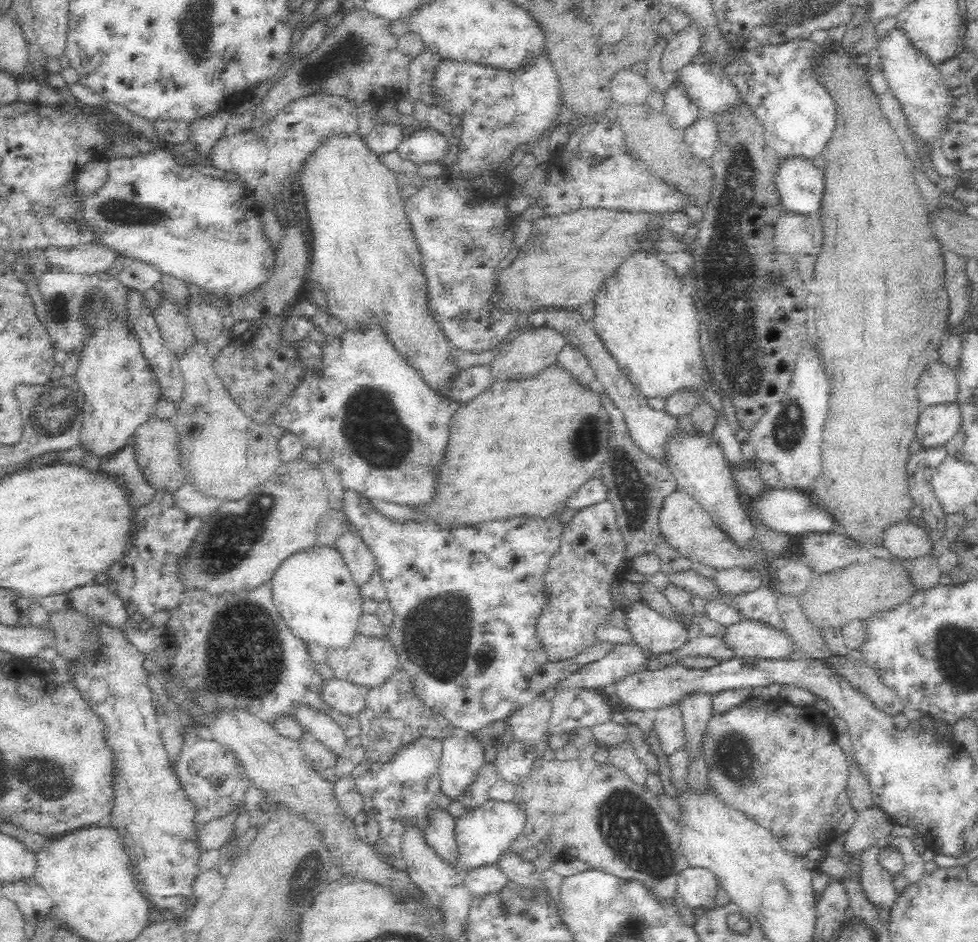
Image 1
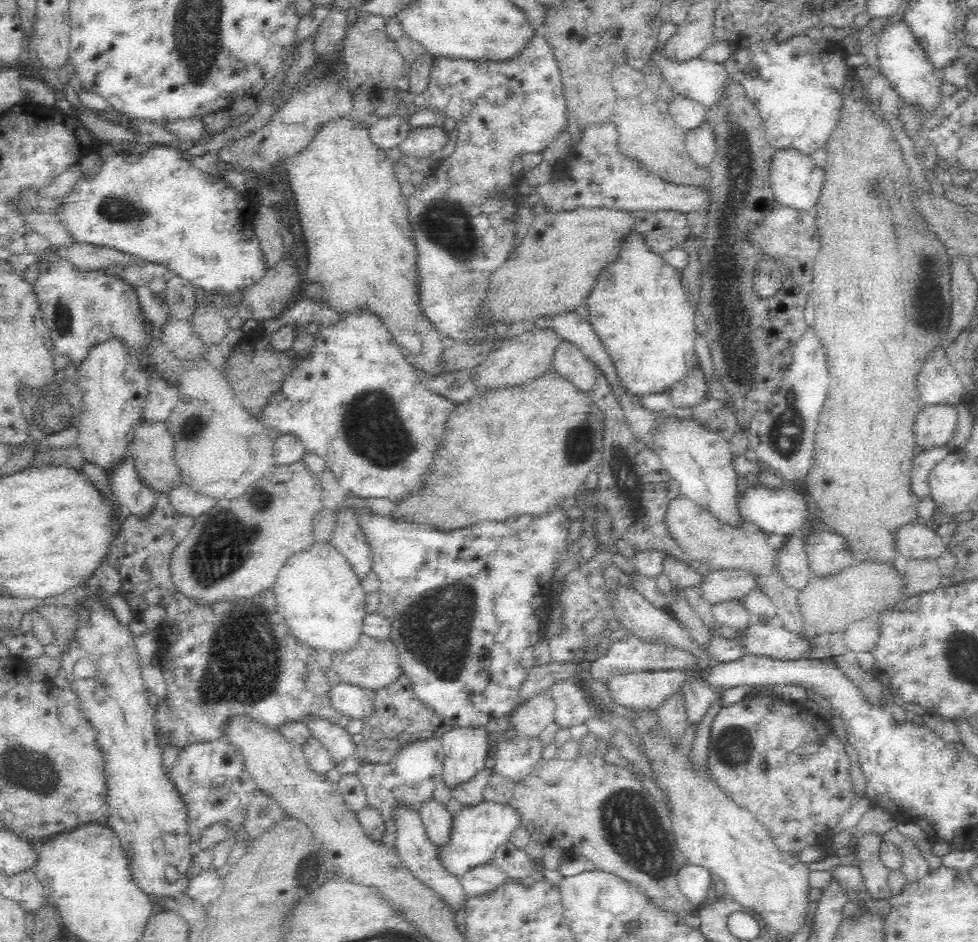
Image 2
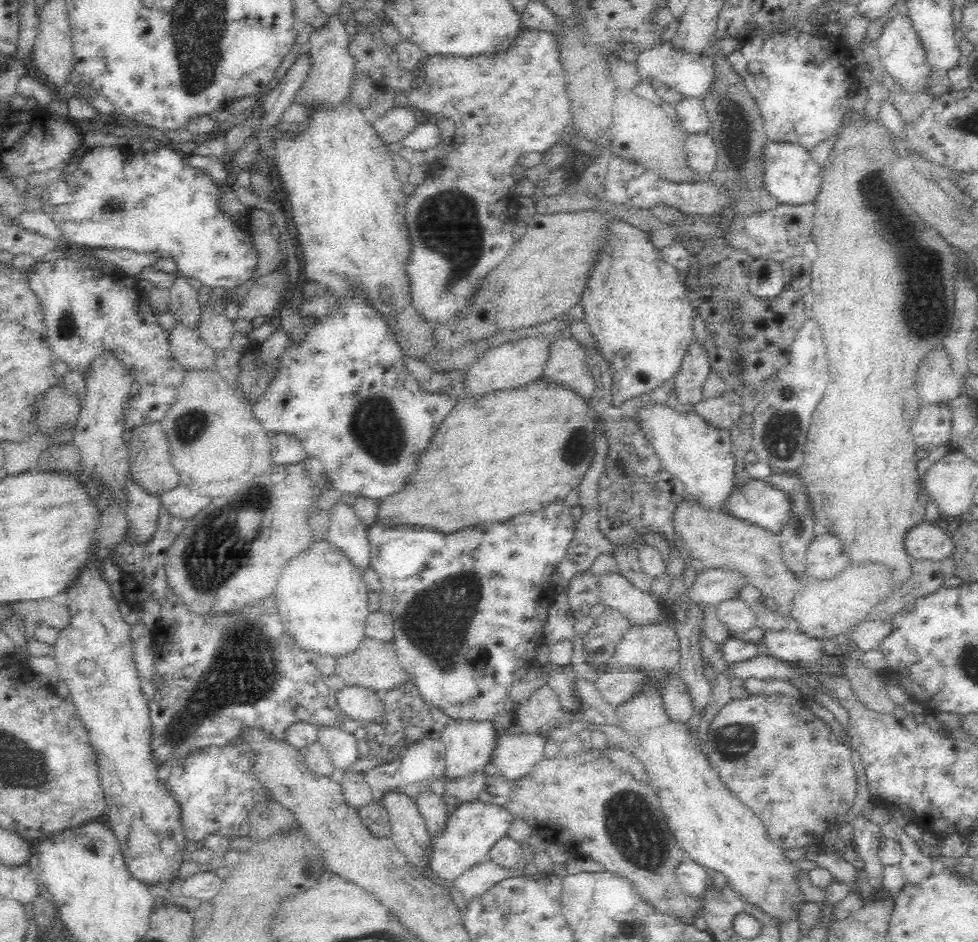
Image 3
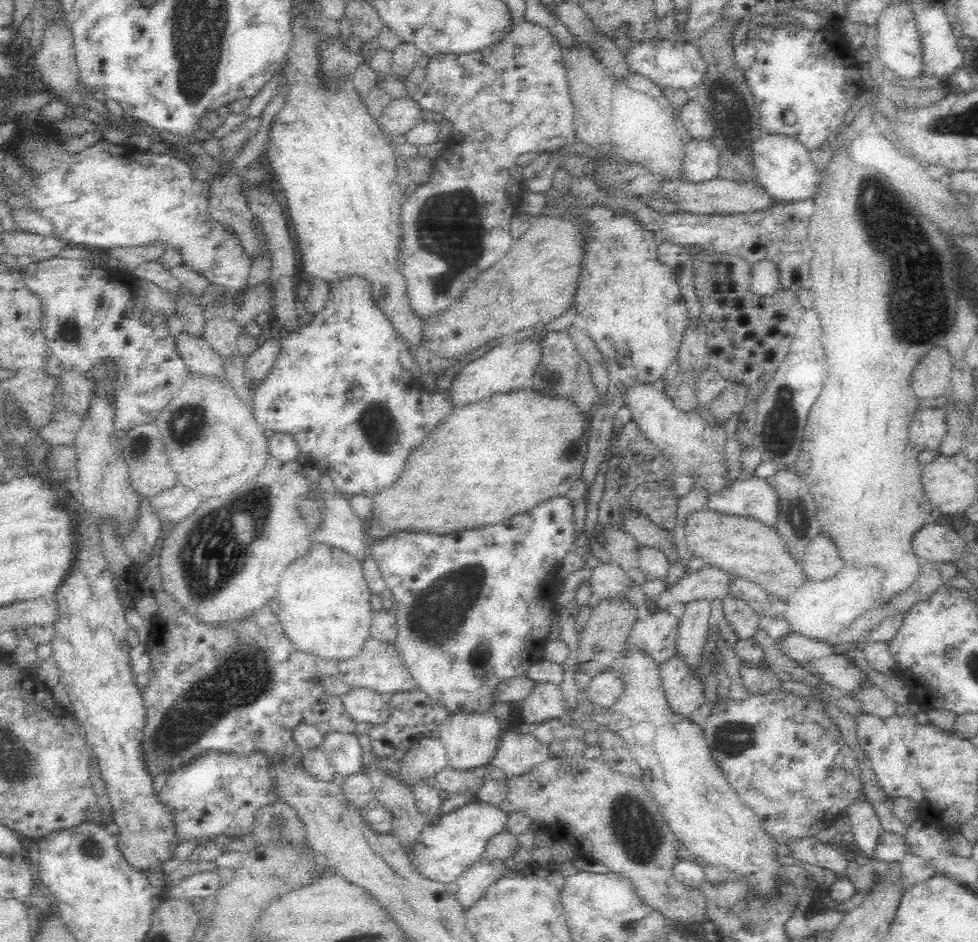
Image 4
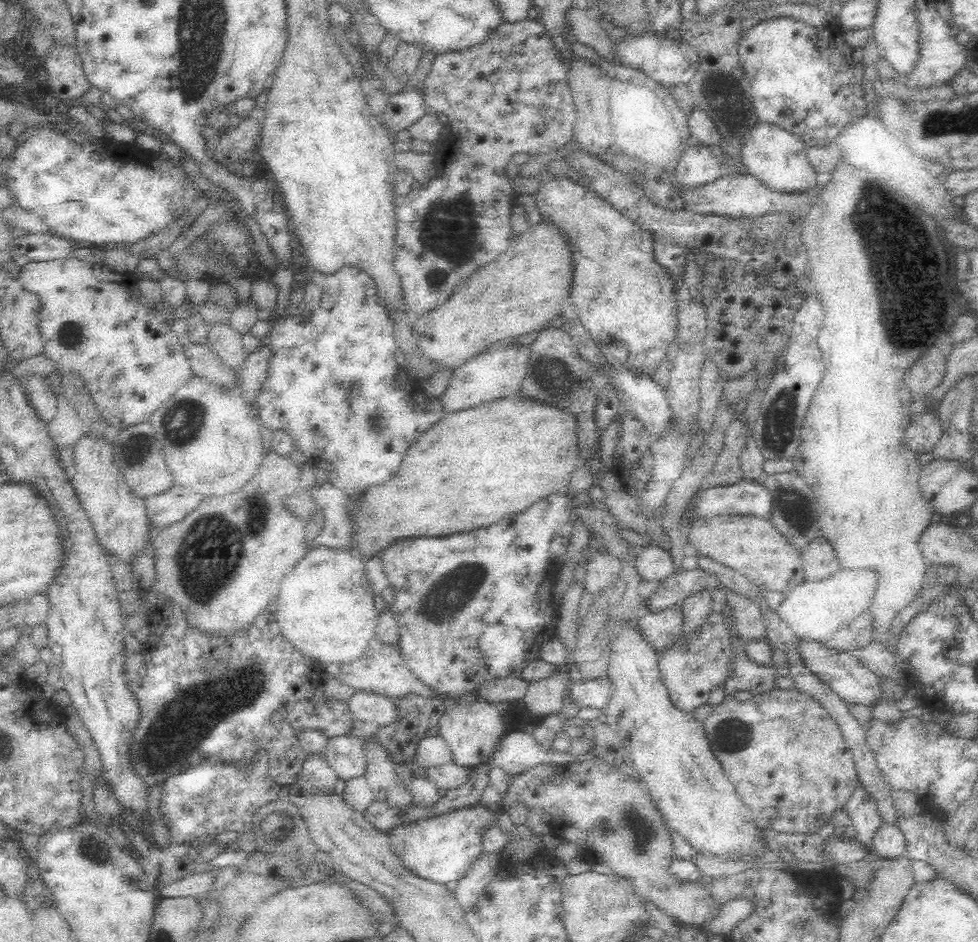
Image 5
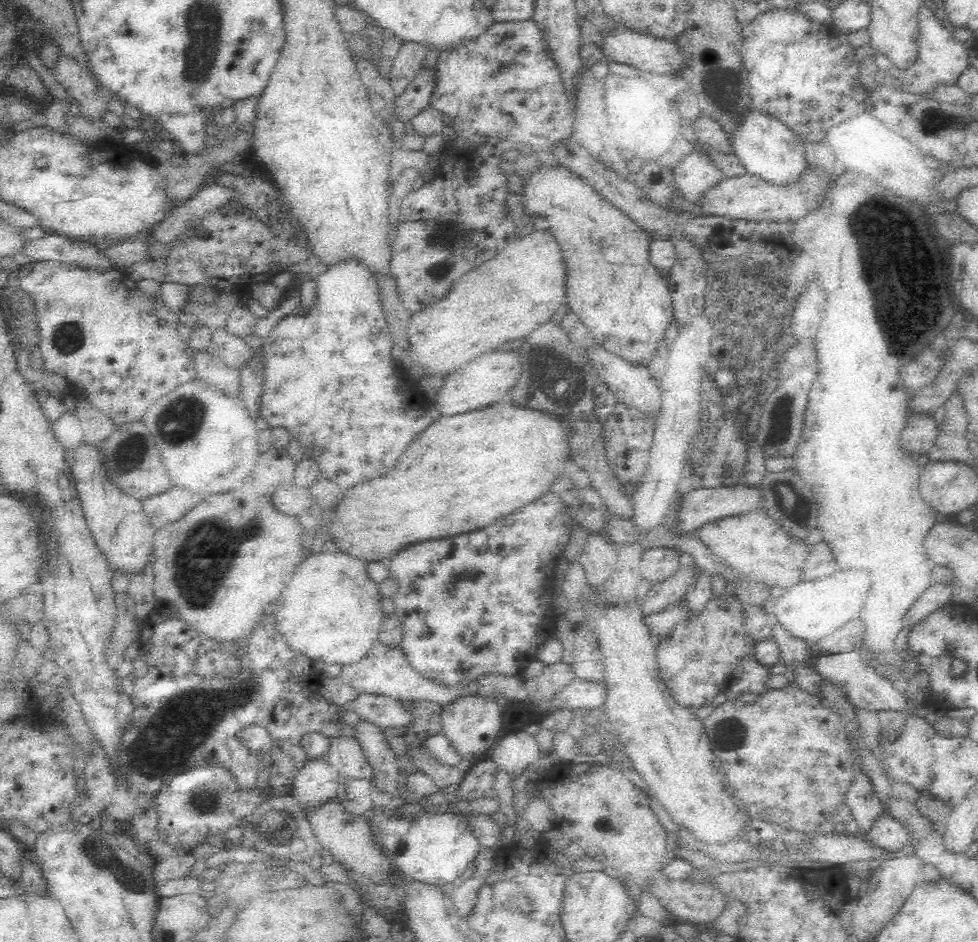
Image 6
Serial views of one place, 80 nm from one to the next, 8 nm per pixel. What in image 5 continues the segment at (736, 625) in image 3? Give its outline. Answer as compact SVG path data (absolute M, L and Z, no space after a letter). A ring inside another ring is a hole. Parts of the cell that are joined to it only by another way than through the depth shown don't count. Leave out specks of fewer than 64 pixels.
M728 581L724 585L720 597L728 600L730 607L734 609L739 636L744 641L760 642L766 639L766 619L764 619L761 606L758 606L754 600L749 600L744 595L732 590Z

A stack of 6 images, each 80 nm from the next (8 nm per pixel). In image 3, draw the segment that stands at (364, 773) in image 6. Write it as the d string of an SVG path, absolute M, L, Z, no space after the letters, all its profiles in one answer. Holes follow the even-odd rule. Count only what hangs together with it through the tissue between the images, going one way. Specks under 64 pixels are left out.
M338 728L320 730L319 743L328 753L332 766L344 772L350 770L354 762L362 757L358 753L358 740L354 735Z

